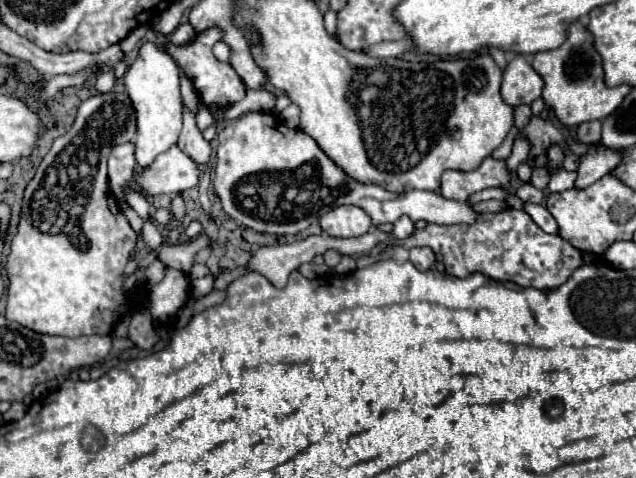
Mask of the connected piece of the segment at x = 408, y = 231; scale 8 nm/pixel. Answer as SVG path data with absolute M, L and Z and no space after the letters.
M400 217L398 221L392 223L390 235L392 235L394 239L408 239L408 237L412 235L412 231L414 231L414 223L412 223L408 217Z

